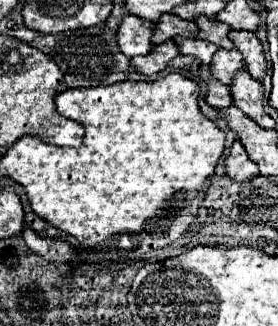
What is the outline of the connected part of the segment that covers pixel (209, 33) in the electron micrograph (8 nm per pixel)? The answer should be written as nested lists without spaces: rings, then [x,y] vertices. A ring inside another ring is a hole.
[[[198,17],[196,23],[200,27],[200,35],[198,35],[200,39],[206,39],[206,41],[222,47],[222,49],[232,49],[234,47],[234,43],[230,39],[230,31],[232,31],[230,25],[222,23],[222,21],[216,21],[216,19],[208,19],[208,23],[204,25],[204,17]]]

